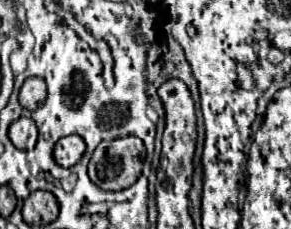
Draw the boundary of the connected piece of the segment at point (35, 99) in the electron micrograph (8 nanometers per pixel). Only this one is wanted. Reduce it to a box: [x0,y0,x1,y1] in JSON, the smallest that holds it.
[19,78,47,110]

